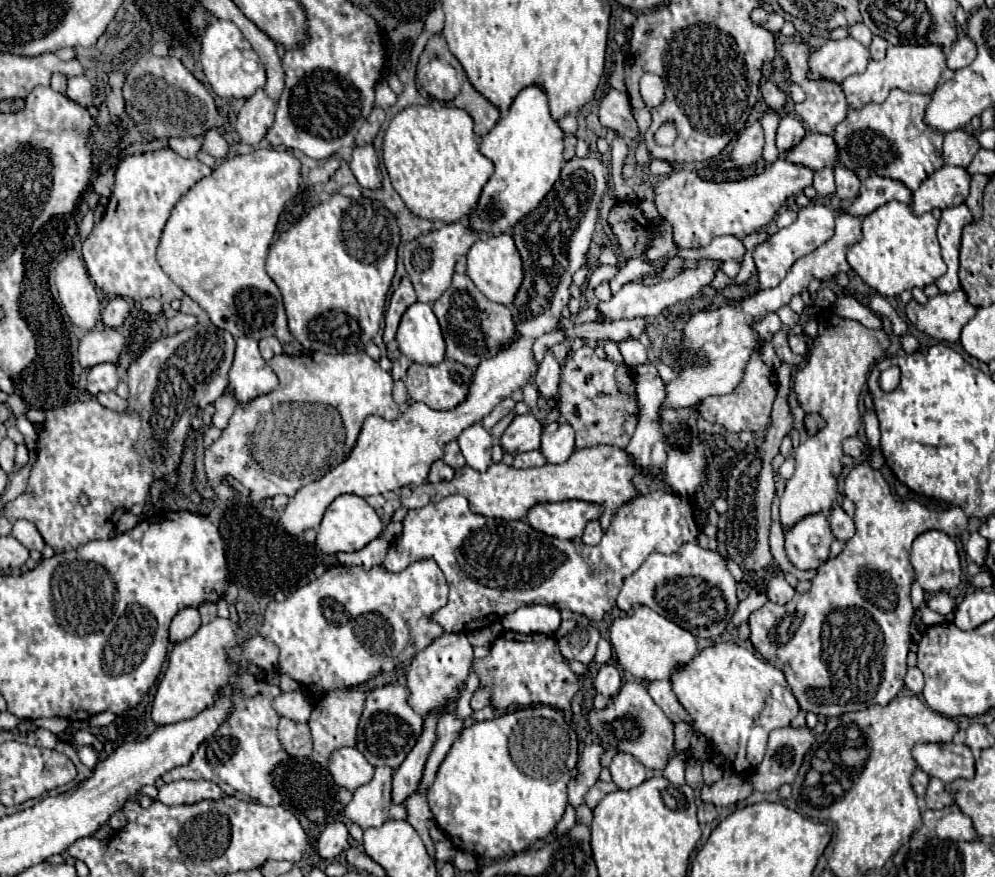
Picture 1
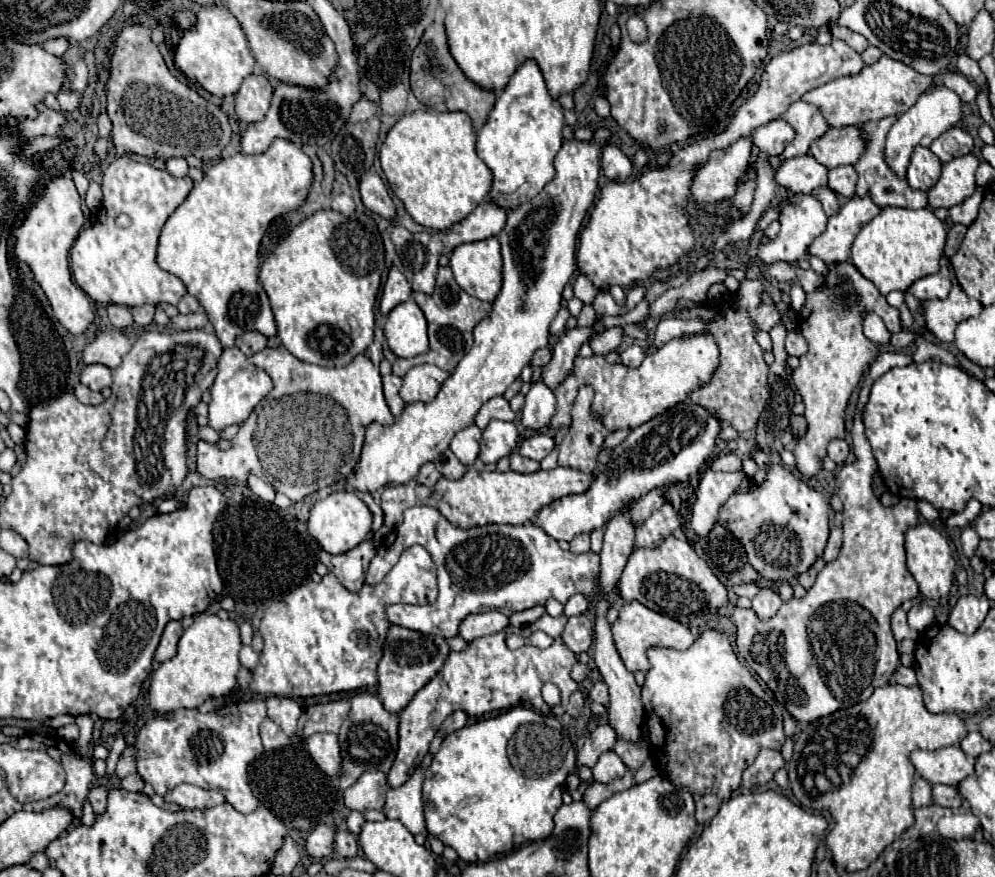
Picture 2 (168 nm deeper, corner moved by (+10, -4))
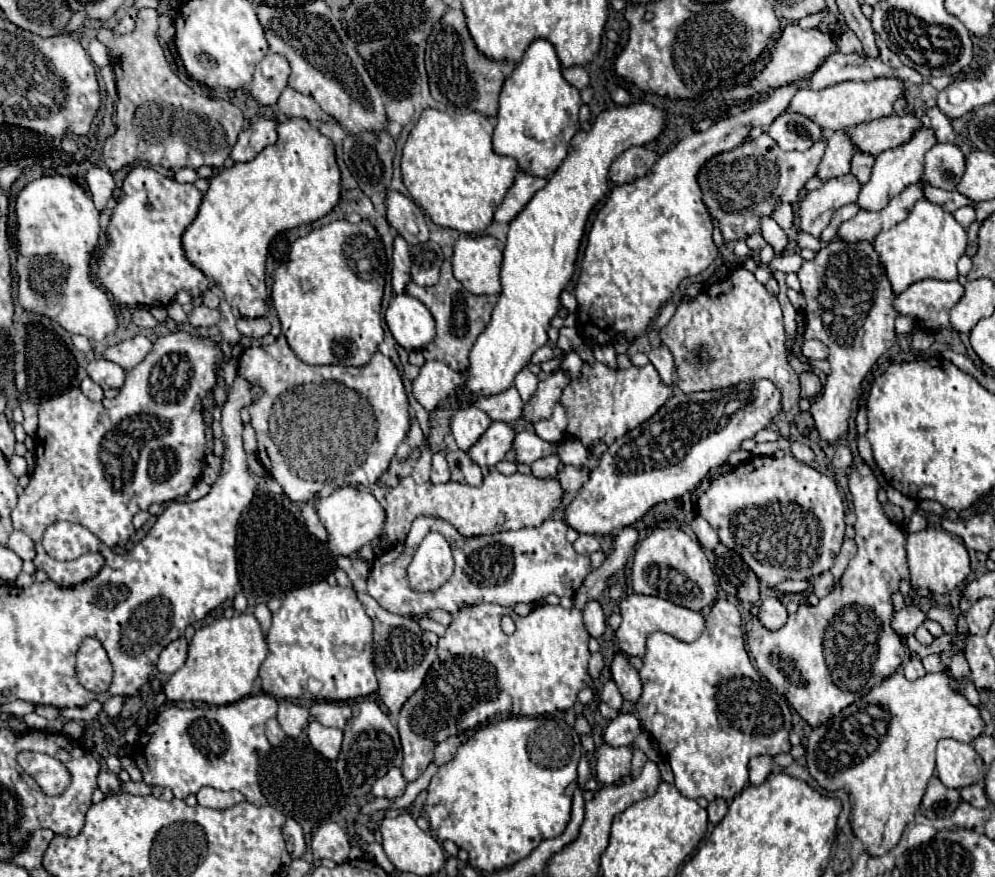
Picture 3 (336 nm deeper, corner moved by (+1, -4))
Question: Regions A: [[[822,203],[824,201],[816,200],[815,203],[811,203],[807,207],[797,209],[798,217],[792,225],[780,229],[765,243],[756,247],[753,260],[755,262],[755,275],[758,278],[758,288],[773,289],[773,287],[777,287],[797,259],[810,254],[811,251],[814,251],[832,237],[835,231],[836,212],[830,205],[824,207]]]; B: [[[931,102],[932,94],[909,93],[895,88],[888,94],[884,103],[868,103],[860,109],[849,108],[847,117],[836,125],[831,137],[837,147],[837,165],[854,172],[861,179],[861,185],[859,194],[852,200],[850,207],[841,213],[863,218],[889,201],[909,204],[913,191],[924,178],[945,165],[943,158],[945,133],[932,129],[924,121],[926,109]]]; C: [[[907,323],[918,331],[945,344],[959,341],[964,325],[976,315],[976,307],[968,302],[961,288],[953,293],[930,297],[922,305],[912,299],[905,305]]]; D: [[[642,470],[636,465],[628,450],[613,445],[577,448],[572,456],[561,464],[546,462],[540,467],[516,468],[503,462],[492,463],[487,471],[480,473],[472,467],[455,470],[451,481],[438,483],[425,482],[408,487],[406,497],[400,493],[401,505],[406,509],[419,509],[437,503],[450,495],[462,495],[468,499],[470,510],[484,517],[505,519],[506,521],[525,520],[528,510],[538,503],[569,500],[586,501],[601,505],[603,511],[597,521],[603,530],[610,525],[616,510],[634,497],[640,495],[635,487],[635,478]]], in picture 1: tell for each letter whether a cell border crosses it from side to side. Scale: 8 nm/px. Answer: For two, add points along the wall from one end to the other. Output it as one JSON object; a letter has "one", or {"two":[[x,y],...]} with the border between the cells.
{"A":"one","B":{"two":[[861,181],[874,175],[884,176],[888,179],[897,180],[912,192]]},"C":"one","D":"one"}

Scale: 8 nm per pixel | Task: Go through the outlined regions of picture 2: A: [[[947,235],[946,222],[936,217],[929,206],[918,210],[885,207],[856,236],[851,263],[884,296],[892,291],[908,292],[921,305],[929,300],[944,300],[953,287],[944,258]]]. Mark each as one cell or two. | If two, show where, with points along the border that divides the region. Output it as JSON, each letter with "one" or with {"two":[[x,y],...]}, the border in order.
{"A":{"two":[[943,258],[940,260],[940,268],[936,272],[918,278],[907,291]]}}

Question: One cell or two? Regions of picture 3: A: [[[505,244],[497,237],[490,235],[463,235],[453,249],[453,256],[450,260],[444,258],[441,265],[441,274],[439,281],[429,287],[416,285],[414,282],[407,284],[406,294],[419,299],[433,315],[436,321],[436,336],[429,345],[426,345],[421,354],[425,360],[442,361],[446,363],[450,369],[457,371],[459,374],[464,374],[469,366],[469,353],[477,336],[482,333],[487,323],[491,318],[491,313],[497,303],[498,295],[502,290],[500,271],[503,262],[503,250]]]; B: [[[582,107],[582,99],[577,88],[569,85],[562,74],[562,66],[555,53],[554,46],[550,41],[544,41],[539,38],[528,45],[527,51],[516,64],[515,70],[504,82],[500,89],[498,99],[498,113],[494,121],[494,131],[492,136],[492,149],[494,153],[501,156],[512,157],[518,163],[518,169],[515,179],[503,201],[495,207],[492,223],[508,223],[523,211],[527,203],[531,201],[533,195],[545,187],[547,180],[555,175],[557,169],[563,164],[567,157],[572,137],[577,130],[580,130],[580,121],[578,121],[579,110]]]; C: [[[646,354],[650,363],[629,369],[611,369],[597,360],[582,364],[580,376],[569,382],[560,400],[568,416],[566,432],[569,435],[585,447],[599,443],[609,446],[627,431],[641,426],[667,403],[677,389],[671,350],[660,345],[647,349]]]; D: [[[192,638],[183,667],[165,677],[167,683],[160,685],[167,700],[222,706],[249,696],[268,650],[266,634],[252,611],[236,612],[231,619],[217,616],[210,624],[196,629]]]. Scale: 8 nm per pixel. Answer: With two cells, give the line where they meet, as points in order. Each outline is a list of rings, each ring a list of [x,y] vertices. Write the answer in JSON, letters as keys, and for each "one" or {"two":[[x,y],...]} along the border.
{"A":{"two":[[450,259],[453,275],[468,290],[475,294],[495,294],[497,296]]},"B":{"two":[[520,172],[526,172],[546,180]]},"C":{"two":[[650,362],[665,383],[674,384]]},"D":"one"}

